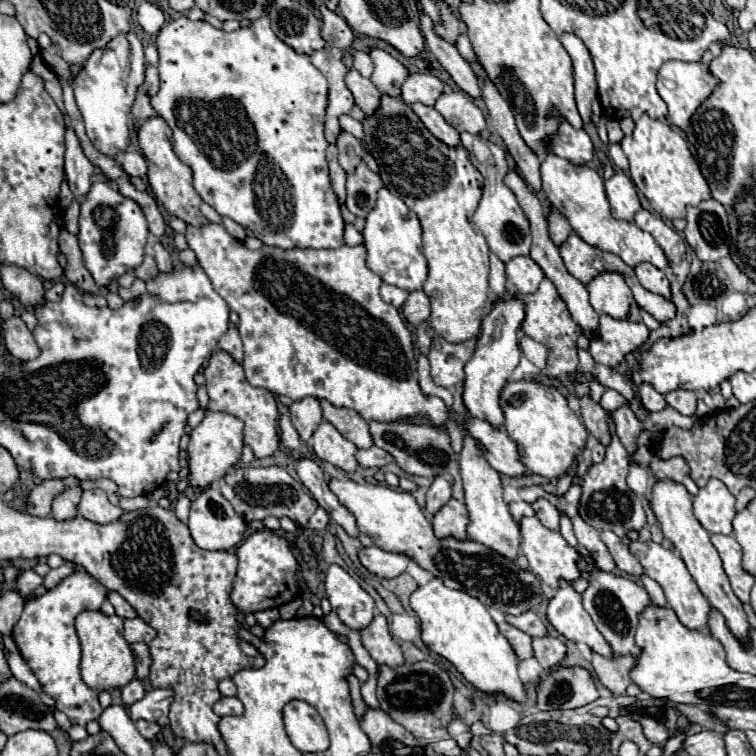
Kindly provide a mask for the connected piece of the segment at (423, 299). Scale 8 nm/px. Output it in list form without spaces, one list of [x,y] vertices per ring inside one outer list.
[[[412,291],[404,303],[404,317],[410,325],[420,325],[430,317],[430,299],[424,291]]]

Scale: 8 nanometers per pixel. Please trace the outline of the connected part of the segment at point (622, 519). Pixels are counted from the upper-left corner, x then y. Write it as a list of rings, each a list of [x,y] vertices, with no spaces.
[[[608,419],[610,423],[610,431],[612,431],[612,441],[606,449],[606,457],[602,463],[592,465],[586,475],[582,477],[582,497],[580,497],[580,517],[594,529],[598,531],[612,531],[618,537],[628,535],[630,531],[640,531],[646,525],[646,517],[644,515],[634,515],[634,509],[644,509],[640,499],[634,495],[634,491],[626,485],[626,477],[628,477],[628,469],[630,469],[630,455],[626,451],[626,447],[620,443],[620,439],[616,437],[616,427],[614,421]]]

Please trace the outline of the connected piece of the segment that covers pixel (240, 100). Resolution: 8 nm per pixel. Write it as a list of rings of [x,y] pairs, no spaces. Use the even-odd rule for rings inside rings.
[[[178,17],[168,21],[158,33],[158,53],[160,53],[160,91],[150,99],[156,113],[170,125],[174,133],[174,151],[176,155],[192,167],[194,171],[194,189],[200,197],[214,207],[222,217],[230,217],[242,227],[250,229],[264,245],[280,247],[280,249],[336,249],[344,245],[344,221],[340,215],[338,199],[332,191],[330,177],[328,177],[328,163],[326,163],[326,147],[328,141],[324,139],[324,113],[328,103],[328,81],[326,77],[310,63],[308,55],[300,55],[292,51],[284,41],[276,39],[270,29],[268,17],[260,17],[250,23],[250,27],[226,33],[222,29],[214,29],[206,21],[190,21],[188,17]]]

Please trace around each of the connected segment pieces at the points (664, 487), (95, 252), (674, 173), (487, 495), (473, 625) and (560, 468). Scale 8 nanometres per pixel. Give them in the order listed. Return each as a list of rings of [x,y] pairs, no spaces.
[[[658,481],[656,487],[652,489],[652,511],[660,523],[660,529],[664,533],[666,539],[672,541],[672,545],[678,549],[678,553],[682,555],[692,579],[696,581],[700,593],[708,599],[708,603],[718,609],[724,619],[728,629],[734,633],[734,637],[738,641],[742,641],[744,645],[750,643],[750,623],[746,619],[746,613],[742,609],[740,599],[736,599],[736,595],[732,595],[732,587],[728,583],[728,575],[724,575],[724,567],[722,567],[722,559],[716,551],[716,547],[710,541],[710,533],[700,525],[700,521],[694,517],[694,507],[692,507],[692,495],[686,491],[684,485],[674,483],[674,481]]]
[[[94,181],[88,195],[80,203],[80,231],[78,245],[84,257],[84,265],[94,277],[98,287],[108,287],[126,271],[140,267],[144,259],[144,247],[148,237],[148,223],[140,205],[124,197],[116,187],[104,181]]]
[[[642,115],[630,139],[620,141],[628,163],[630,177],[636,189],[650,201],[652,209],[664,219],[684,219],[688,205],[698,205],[710,199],[710,187],[692,157],[688,143],[665,121]]]
[[[468,433],[464,435],[464,447],[460,453],[460,475],[464,483],[464,495],[466,495],[466,509],[470,515],[470,525],[468,525],[468,537],[492,547],[500,555],[506,555],[508,559],[516,559],[520,551],[520,527],[514,523],[508,505],[502,499],[502,481],[500,473],[494,471],[480,447],[480,441],[470,437]]]
[[[432,579],[412,593],[410,605],[420,617],[422,641],[430,651],[448,659],[466,681],[484,693],[502,693],[518,703],[526,701],[526,689],[518,677],[518,657],[504,635],[500,635],[488,609],[476,597],[466,591],[448,589],[440,579]]]
[[[526,379],[510,381],[500,395],[500,407],[504,411],[504,429],[520,445],[522,463],[530,473],[548,479],[562,477],[588,445],[590,433],[586,425],[556,387]]]

